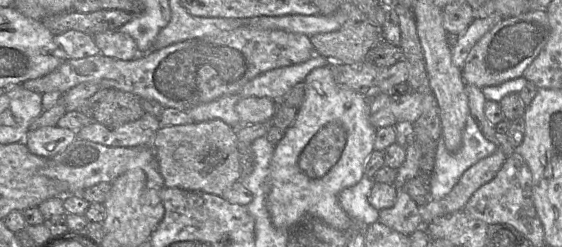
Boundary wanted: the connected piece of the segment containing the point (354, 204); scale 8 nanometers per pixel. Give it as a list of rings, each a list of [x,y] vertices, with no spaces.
[[[364,175],[356,185],[342,190],[339,194],[339,203],[353,222],[370,225],[379,220],[379,211],[368,201],[374,183],[374,176]]]

